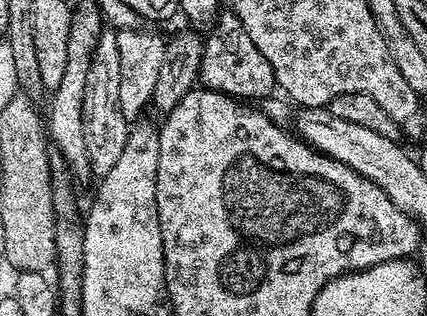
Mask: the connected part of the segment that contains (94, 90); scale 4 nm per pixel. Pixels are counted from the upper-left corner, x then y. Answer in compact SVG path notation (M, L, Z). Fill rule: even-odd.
M102 32L96 43L92 61L88 65L86 86L83 88L83 137L84 148L88 151L90 172L94 172L97 177L106 175L111 171L112 166L119 161L119 156L123 153L126 145L126 138L129 135L129 121L123 117L119 107L119 86L122 85L122 69L120 68L120 56L117 36L114 32Z

